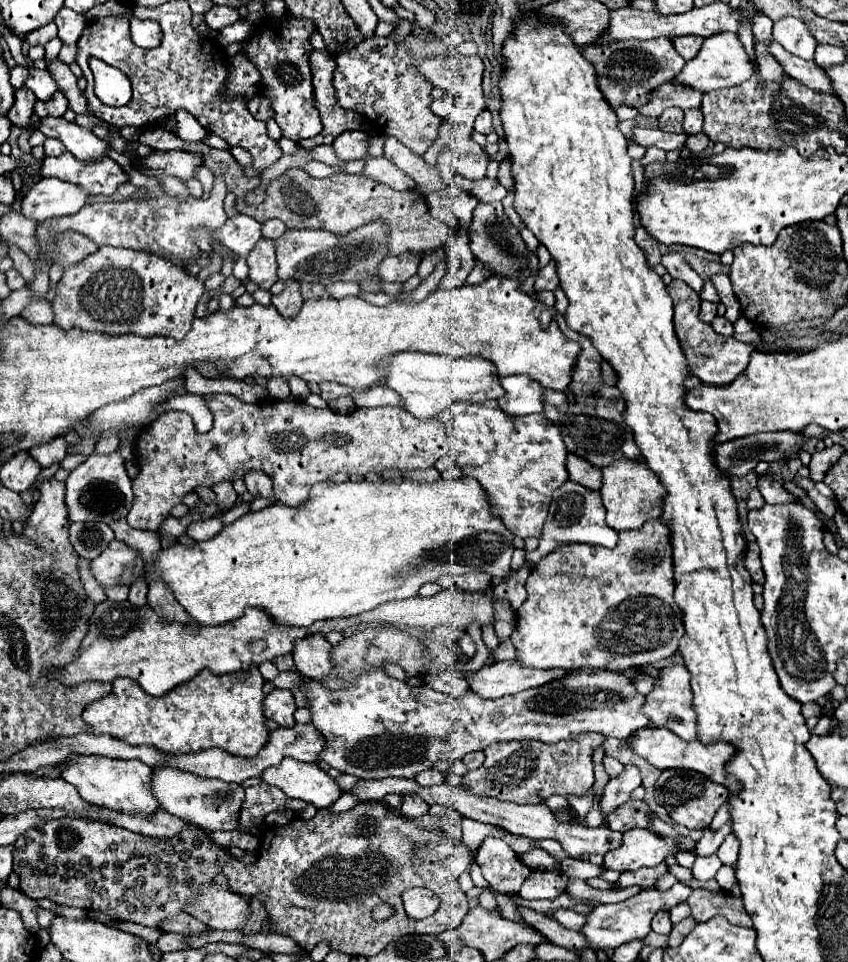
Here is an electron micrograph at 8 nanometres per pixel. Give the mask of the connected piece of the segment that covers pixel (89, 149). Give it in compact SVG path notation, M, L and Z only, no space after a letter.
M44 117L36 123L36 129L42 131L46 137L54 137L66 145L70 153L74 153L82 161L92 161L104 157L106 149L110 147L106 141L98 139L92 131L78 127L76 123L66 121L64 117Z

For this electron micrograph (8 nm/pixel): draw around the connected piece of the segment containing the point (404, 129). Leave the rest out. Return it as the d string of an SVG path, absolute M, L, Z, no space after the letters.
M408 33L400 43L396 43L392 37L374 35L352 51L336 57L336 71L332 79L336 99L340 105L344 105L344 109L356 111L366 119L376 119L384 134L396 137L412 152L422 156L436 141L442 119L430 111L430 91L434 85L430 85L430 81L418 73L418 61L426 57L444 57L448 51L448 45L442 39L432 37L432 33L426 39Z

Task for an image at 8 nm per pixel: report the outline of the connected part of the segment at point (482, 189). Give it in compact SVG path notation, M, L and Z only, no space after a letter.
M456 175L452 179L452 185L458 189L466 189L466 193L474 193L474 197L478 197L478 201L484 201L484 203L486 201L502 201L508 193L498 181L488 179L488 177L484 177L482 181L470 181L470 179Z

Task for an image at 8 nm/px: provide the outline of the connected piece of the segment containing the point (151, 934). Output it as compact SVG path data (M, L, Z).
M117 922L111 926L124 932L134 934L152 944L155 944L161 935L159 929L151 929L132 922Z

